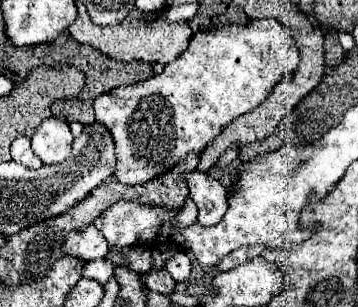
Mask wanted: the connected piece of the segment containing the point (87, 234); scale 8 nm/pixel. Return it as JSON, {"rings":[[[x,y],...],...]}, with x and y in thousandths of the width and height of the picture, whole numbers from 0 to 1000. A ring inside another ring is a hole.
{"rings":[[[246,736],[218,756],[190,756],[173,795],[173,821],[218,834],[229,847],[291,840],[302,821],[302,788],[268,736]]]}

